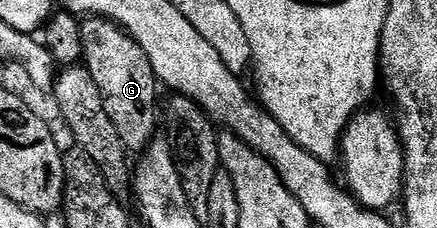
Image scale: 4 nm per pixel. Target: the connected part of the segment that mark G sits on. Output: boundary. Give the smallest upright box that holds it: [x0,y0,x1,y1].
[81,16,158,152]

